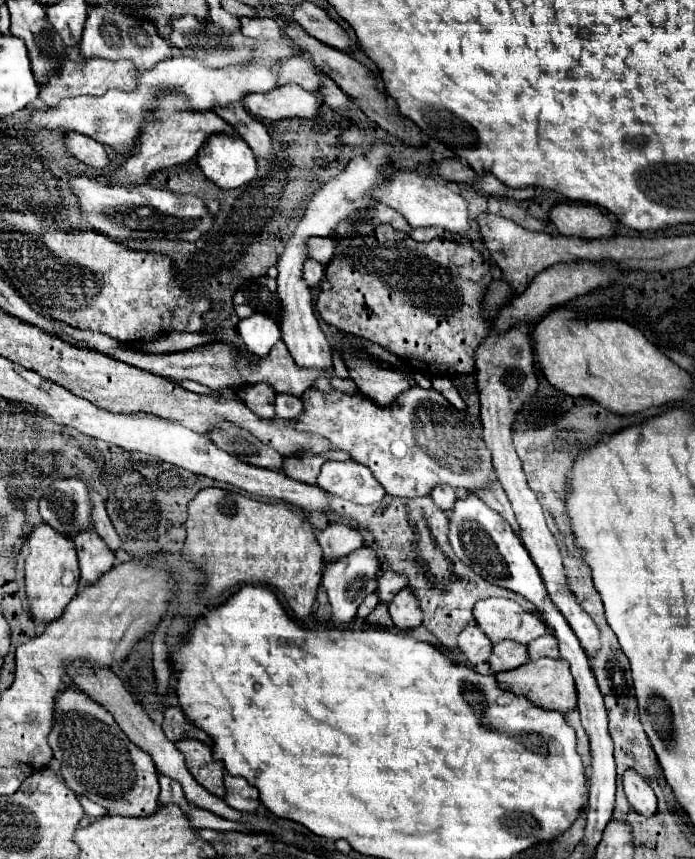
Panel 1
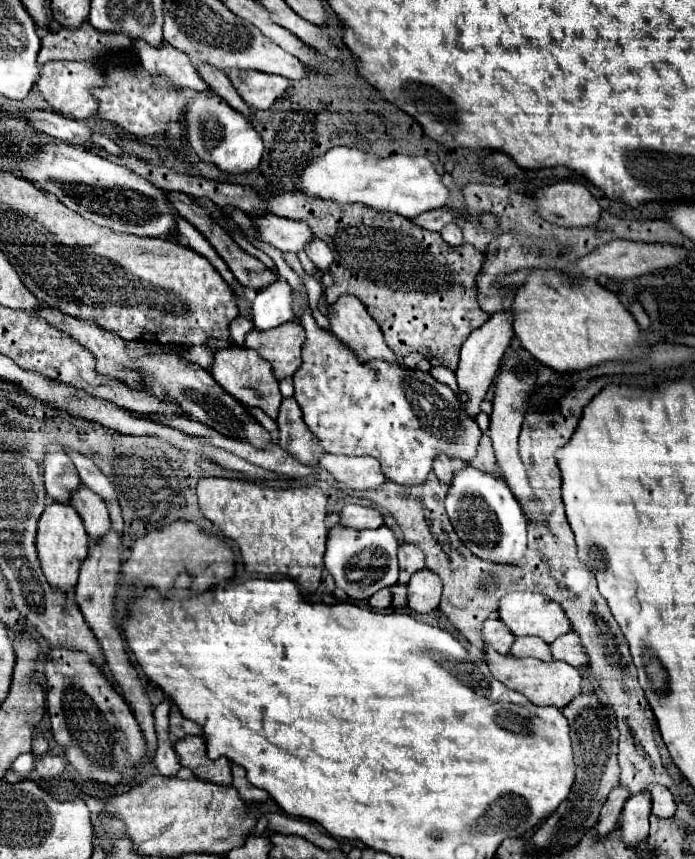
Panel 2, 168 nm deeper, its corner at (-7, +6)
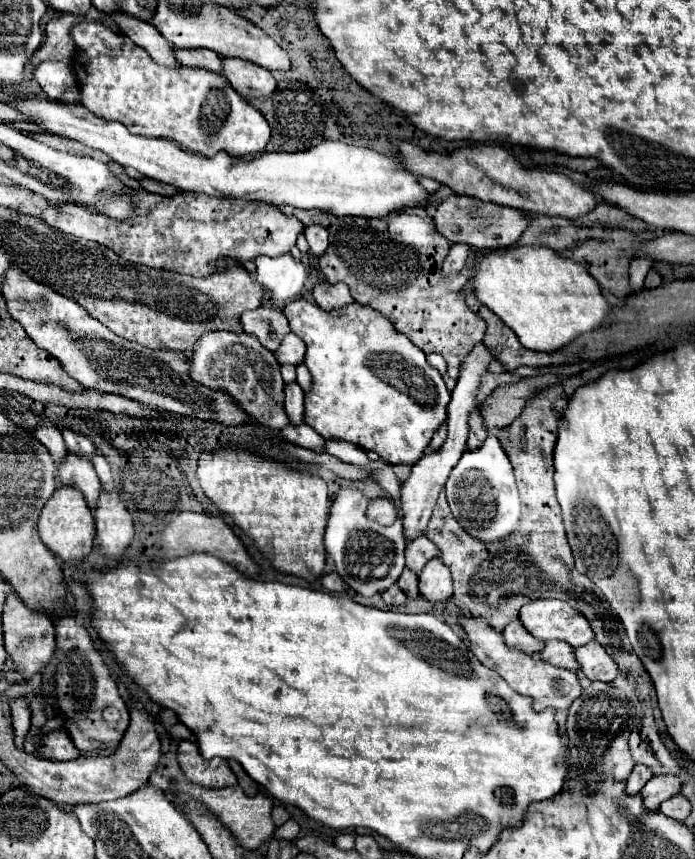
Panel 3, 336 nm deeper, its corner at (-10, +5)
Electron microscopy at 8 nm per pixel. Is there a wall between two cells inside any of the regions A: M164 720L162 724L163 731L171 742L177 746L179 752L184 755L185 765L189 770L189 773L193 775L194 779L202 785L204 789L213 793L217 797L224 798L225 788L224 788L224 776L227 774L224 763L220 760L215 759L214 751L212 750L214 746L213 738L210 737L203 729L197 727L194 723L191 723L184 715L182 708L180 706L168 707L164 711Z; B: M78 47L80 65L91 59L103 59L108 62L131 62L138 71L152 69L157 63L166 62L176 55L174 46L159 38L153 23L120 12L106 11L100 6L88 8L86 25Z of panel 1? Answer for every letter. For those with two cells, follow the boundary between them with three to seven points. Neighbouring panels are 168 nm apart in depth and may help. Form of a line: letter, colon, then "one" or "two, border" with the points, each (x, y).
A: two, border (174, 742), (183, 737), (193, 737), (206, 743), (211, 748)
B: one

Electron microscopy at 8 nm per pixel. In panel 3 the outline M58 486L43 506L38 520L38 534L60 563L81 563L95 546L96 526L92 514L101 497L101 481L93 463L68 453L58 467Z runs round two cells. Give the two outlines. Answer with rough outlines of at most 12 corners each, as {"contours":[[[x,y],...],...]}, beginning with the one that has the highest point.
{"contours":[[[68,453],[59,485],[79,489],[96,509],[102,486],[93,463]],[[58,485],[38,534],[60,563],[81,563],[96,526],[79,489]]]}

